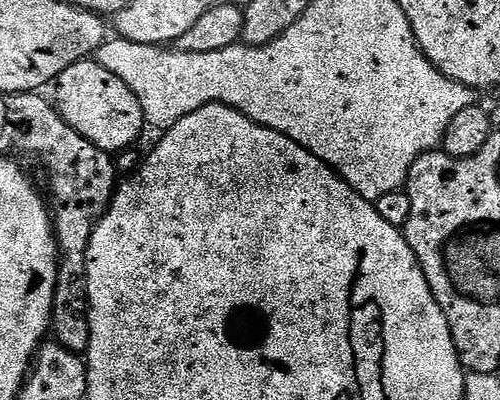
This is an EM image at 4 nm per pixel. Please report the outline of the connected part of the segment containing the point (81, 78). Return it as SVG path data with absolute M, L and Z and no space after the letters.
M95 59L78 60L55 81L55 106L71 128L101 150L115 155L130 150L145 130L145 114L138 98L122 80Z

